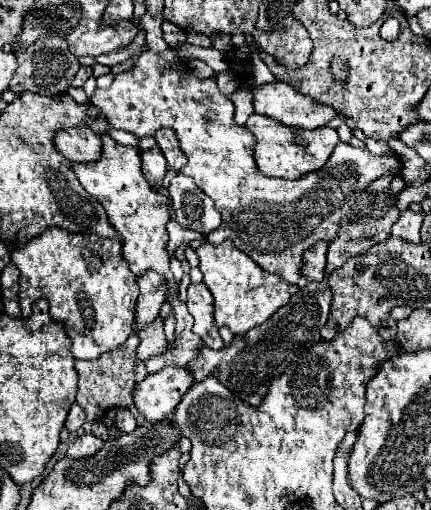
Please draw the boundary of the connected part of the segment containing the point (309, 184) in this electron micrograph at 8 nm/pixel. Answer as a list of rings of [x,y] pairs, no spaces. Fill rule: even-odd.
[[[172,47],[166,53],[148,53],[148,63],[136,63],[136,67],[124,71],[122,77],[114,79],[112,93],[100,93],[100,97],[90,99],[114,129],[124,129],[136,135],[138,139],[154,135],[160,127],[170,127],[176,133],[182,153],[188,163],[180,169],[184,175],[190,175],[194,183],[214,201],[214,207],[222,213],[222,225],[206,235],[206,241],[212,245],[222,243],[224,239],[232,239],[234,245],[244,251],[256,265],[260,265],[266,273],[278,275],[288,283],[296,283],[300,279],[302,253],[312,247],[318,239],[332,241],[338,233],[338,223],[344,219],[344,213],[350,213],[356,197],[362,189],[366,189],[374,179],[384,173],[400,173],[402,159],[396,153],[376,157],[366,147],[352,147],[348,143],[338,143],[328,163],[316,171],[308,173],[300,179],[272,179],[260,173],[254,165],[252,157],[252,133],[246,127],[236,125],[234,121],[234,105],[232,101],[218,89],[216,79],[198,79],[192,75],[186,61],[182,61]]]

